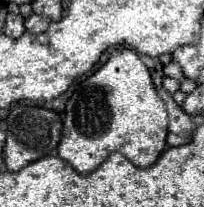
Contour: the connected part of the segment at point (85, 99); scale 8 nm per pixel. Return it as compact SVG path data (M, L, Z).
M120 48L112 54L112 58L100 70L96 70L90 78L86 78L80 84L78 98L68 100L66 120L64 120L64 136L58 146L58 152L80 174L88 174L88 172L96 170L104 162L104 158L114 150L124 154L134 166L148 168L166 150L166 136L168 136L168 112L166 112L162 98L156 92L148 66L140 60L136 50Z

